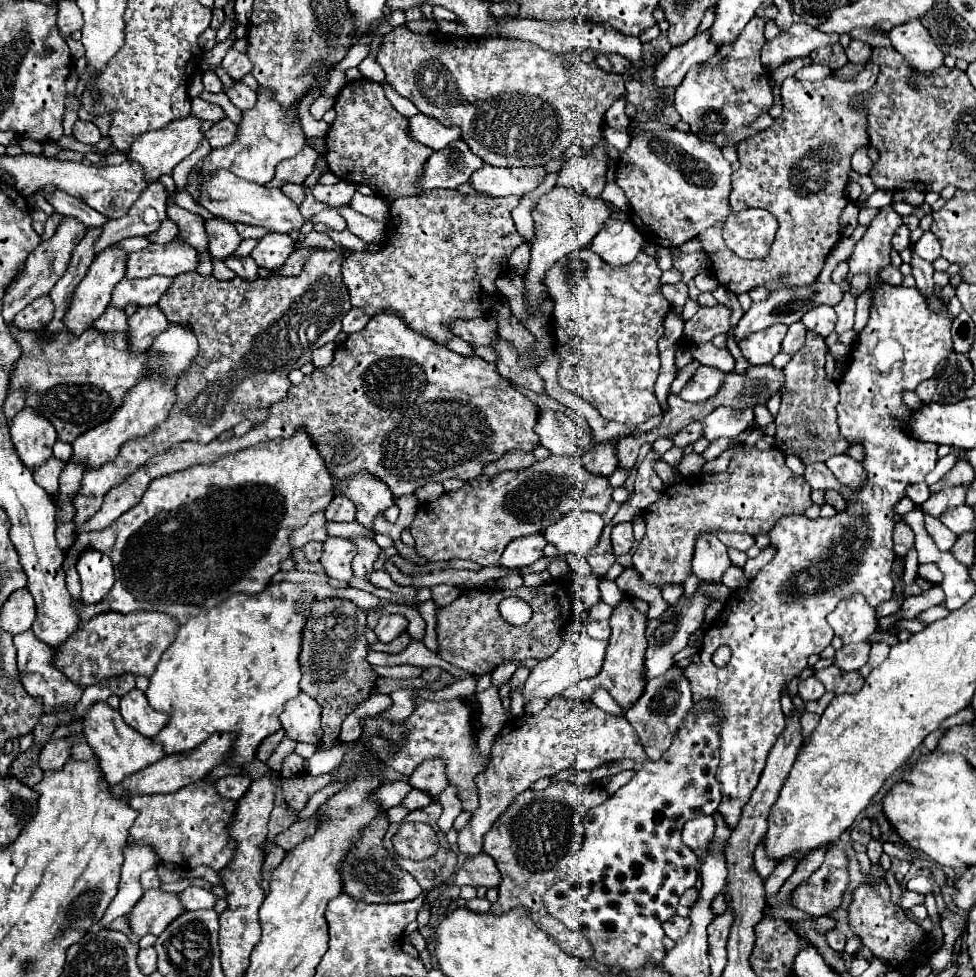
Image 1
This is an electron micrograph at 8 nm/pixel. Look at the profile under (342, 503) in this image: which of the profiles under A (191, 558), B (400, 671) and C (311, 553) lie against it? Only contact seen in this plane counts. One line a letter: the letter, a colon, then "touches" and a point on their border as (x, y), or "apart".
A: touches (330, 501)
B: apart
C: apart

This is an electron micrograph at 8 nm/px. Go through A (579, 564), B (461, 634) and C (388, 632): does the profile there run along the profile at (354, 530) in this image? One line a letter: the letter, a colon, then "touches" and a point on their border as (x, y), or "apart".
A: apart
B: apart
C: apart

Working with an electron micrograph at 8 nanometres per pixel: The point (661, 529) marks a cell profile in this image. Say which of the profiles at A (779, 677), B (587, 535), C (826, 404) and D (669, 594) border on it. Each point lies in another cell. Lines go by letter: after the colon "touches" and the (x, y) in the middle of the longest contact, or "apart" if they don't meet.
A: touches (784, 515)
B: apart
C: touches (779, 450)
D: touches (670, 583)

